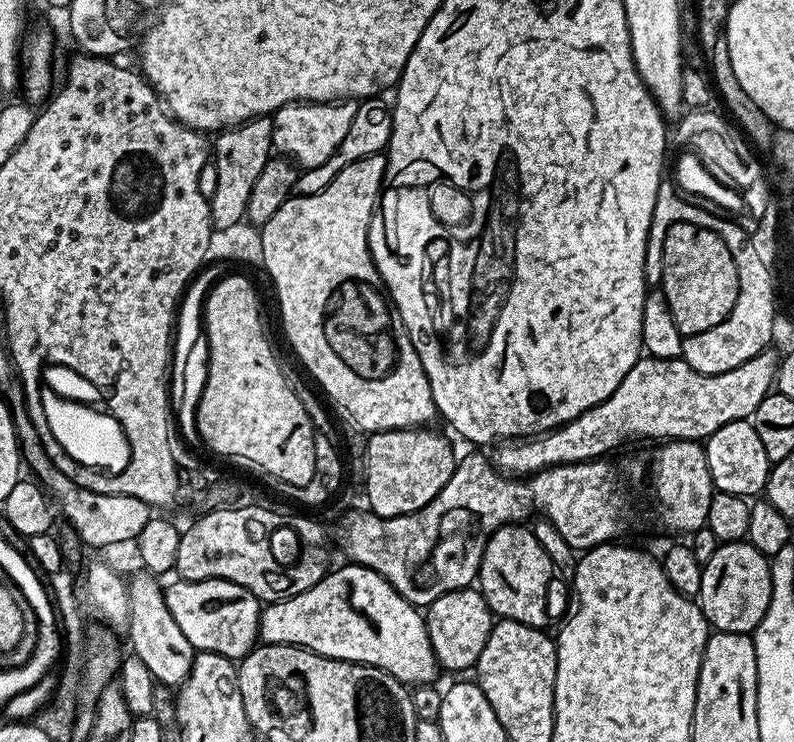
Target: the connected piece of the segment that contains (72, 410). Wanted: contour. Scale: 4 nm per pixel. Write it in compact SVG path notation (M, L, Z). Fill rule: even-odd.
M41 387L40 398L48 431L58 440L62 450L79 464L95 468L97 471L117 476L122 473L131 461L131 450L122 426L111 412L91 408L88 404L79 404L76 400L67 400L59 396L52 388Z

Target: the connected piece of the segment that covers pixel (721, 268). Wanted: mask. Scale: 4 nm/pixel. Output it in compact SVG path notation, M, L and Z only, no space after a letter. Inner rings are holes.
M700 224L670 226L663 244L660 291L683 337L700 334L724 321L738 298L738 270L725 240Z

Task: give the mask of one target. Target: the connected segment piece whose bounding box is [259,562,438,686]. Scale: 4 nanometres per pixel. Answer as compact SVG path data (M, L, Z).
M351 562L345 568L329 571L310 590L294 598L286 598L277 604L267 605L260 613L259 639L266 644L297 644L299 648L308 648L320 656L329 656L335 660L349 660L355 664L369 664L389 672L392 677L405 686L428 686L438 673L434 646L430 646L428 621L421 609L415 608L386 578L374 570L363 568Z

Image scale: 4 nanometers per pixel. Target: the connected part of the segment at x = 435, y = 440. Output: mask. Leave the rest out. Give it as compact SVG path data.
M428 426L418 428L395 428L385 432L373 432L367 437L368 449L364 452L364 488L368 491L367 507L376 516L394 518L402 514L410 514L422 510L450 482L450 474L454 474L457 453L452 453L452 444L440 432L431 432Z

